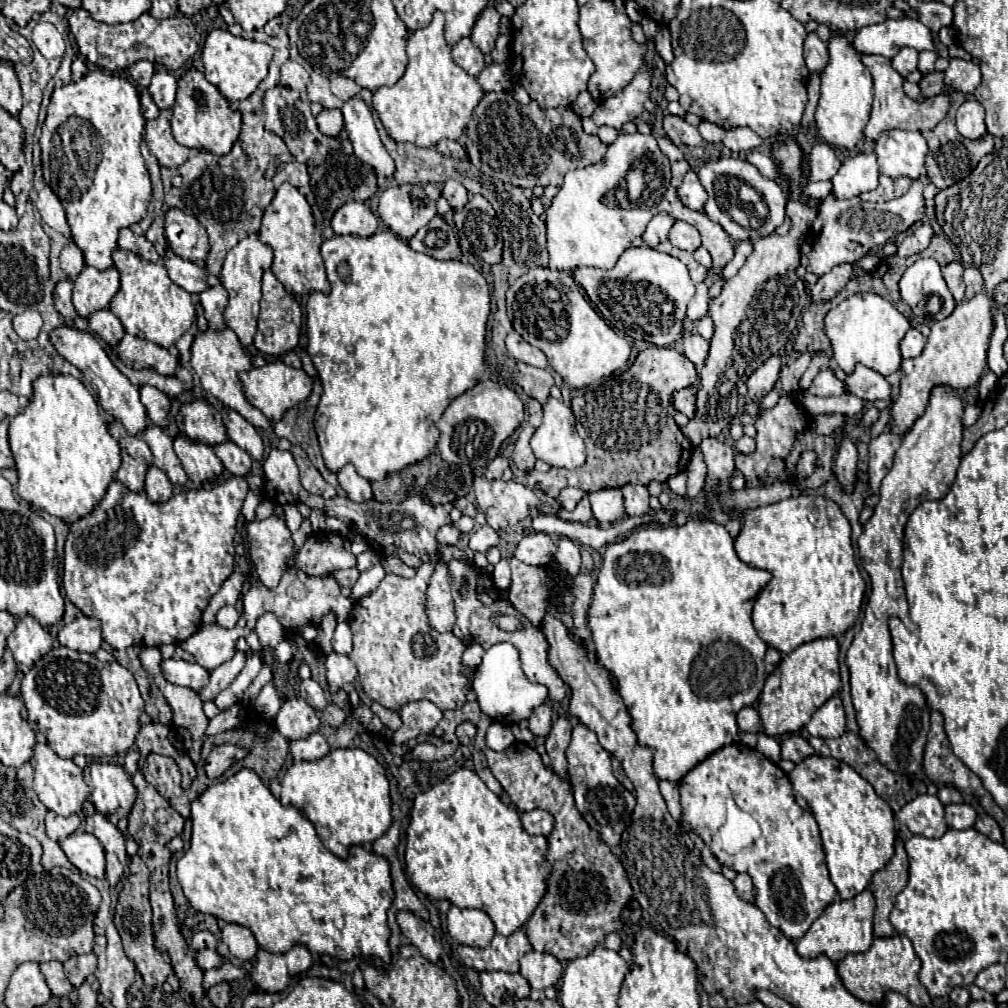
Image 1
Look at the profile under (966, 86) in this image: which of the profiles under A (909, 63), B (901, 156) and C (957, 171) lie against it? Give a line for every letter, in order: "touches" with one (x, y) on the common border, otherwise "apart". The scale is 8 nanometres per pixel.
A: apart
B: apart
C: touches (959, 91)

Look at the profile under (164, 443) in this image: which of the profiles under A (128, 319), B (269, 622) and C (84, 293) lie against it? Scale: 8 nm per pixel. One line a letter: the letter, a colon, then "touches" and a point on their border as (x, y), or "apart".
A: apart
B: apart
C: apart

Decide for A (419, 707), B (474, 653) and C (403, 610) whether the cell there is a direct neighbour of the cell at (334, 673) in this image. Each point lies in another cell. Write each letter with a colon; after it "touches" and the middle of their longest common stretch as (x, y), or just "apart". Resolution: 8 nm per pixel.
A: apart
B: apart
C: touches (355, 667)

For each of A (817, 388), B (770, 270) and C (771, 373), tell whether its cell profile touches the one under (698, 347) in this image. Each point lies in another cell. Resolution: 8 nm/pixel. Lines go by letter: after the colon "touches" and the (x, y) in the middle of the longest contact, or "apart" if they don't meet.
A: apart
B: touches (706, 357)
C: apart

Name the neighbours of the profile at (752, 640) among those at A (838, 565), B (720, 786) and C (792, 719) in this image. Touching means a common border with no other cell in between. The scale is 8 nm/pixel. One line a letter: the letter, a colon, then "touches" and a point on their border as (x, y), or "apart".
A: touches (758, 593)
B: touches (706, 758)
C: touches (761, 690)

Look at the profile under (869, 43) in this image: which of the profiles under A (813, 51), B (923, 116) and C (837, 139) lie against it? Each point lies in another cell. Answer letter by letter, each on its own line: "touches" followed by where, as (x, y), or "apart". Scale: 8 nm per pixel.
A: apart
B: touches (877, 54)
C: touches (854, 47)

